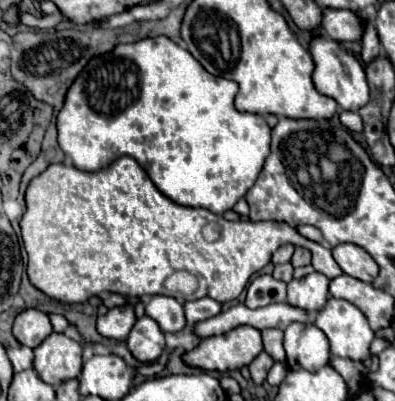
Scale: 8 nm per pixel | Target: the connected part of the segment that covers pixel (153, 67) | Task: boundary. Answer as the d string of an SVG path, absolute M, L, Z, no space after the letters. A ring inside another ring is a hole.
M157 36L157 38L143 38L143 40L137 40L137 42L131 42L131 44L117 44L109 54L103 54L99 58L93 58L91 64L87 64L81 74L77 76L73 84L69 86L67 94L65 94L65 102L63 102L63 108L59 110L57 114L57 134L59 134L59 146L61 150L73 160L75 168L79 170L85 170L85 172L95 172L99 168L105 168L107 164L111 164L117 156L131 156L135 158L143 168L145 172L151 176L153 184L167 196L171 198L173 202L177 204L183 204L183 206L197 206L197 208L207 208L209 212L213 214L223 214L225 210L231 210L235 206L235 202L239 198L245 196L245 192L251 188L251 184L255 184L263 164L265 164L265 158L269 156L269 142L271 142L271 128L267 126L265 118L261 114L251 114L251 112L239 112L235 106L233 106L233 96L237 92L237 84L233 80L227 80L227 78L219 78L219 76L213 76L209 74L193 56L189 50L181 48L179 44L175 44L171 38L167 36ZM95 92L113 92L113 98L109 100L111 104L107 106L107 110L97 110L95 104L91 102L91 96L95 96Z

